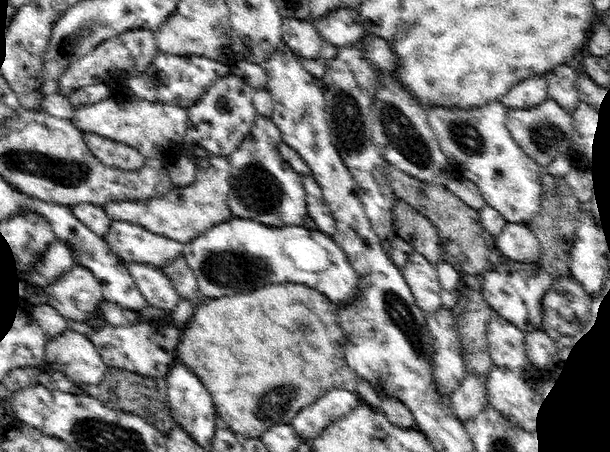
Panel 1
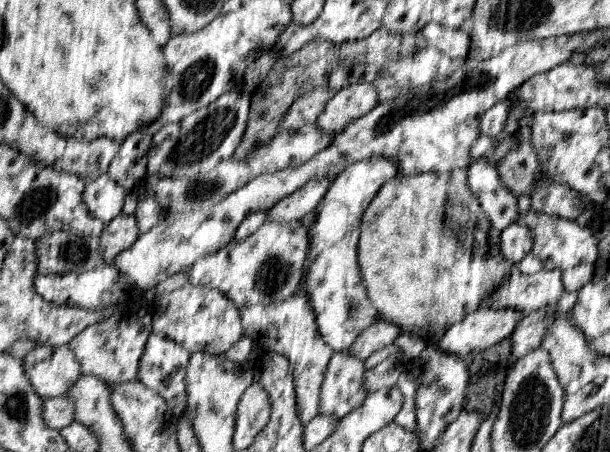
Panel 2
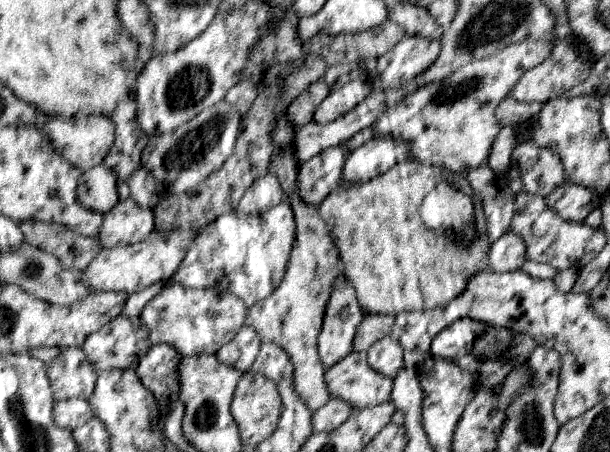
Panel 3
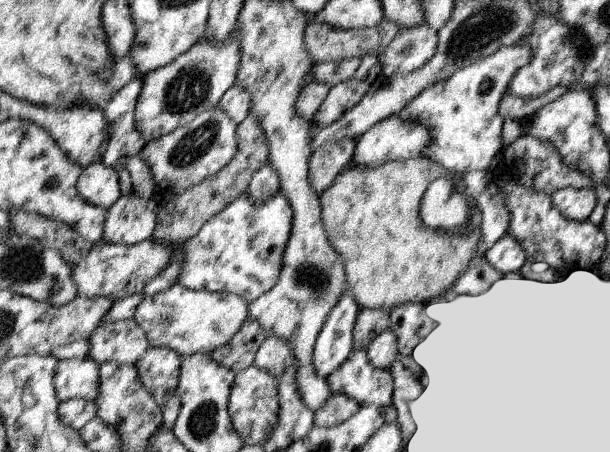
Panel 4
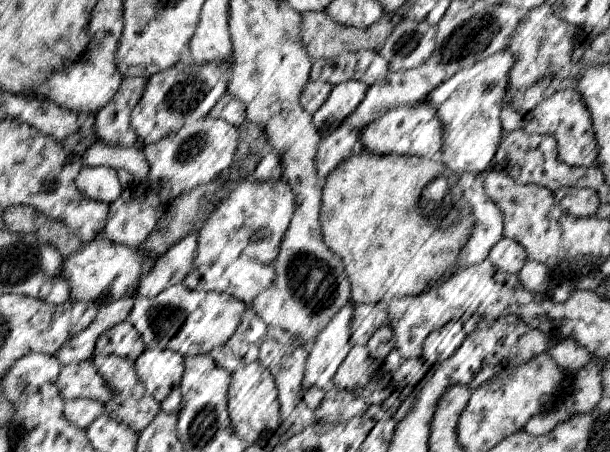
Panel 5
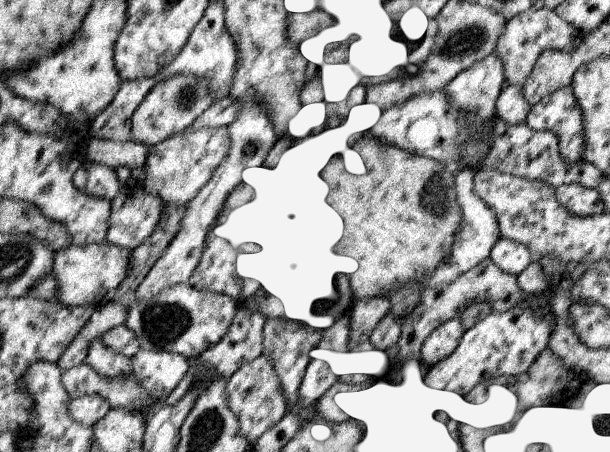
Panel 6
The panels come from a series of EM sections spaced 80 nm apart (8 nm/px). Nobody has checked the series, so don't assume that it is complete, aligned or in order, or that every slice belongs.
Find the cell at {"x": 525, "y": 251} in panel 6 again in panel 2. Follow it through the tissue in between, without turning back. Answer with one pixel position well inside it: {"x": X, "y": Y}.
{"x": 516, "y": 242}

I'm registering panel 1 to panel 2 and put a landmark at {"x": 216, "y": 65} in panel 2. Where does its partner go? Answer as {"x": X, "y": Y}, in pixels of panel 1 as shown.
{"x": 472, "y": 148}

